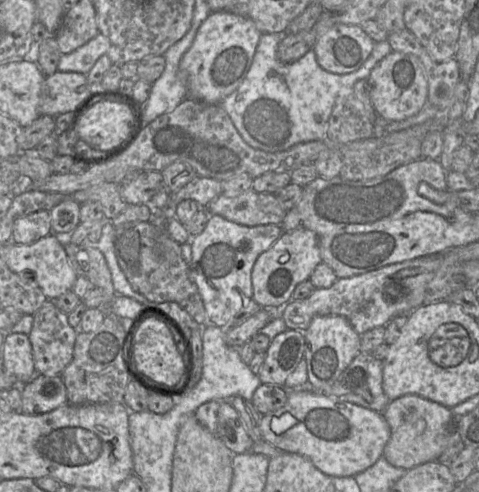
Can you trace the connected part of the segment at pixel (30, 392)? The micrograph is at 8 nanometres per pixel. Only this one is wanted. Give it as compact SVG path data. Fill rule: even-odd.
M60 375L35 376L22 387L22 406L24 414L37 415L50 412L68 403L67 389Z

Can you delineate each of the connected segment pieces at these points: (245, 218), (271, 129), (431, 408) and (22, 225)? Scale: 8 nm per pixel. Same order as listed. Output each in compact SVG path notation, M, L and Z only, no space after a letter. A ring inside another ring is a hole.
M252 188L236 197L220 194L206 209L210 214L246 226L280 225L287 213L276 194L256 192Z
M284 32L261 34L246 76L231 94L220 101L243 140L253 148L270 152L283 151L302 142L326 139L327 124L336 98L354 92L354 84L358 80L368 80L373 67L392 52L388 41L376 42L371 54L358 70L348 74L335 74L318 64L313 48L292 63L281 62L277 57L277 48L284 36Z
M416 394L391 400L383 411L383 416L390 426L390 438L382 456L391 465L405 470L437 460L448 445L450 430L456 419L452 409Z
M39 210L14 222L11 241L16 244L32 244L50 233L52 233L50 211Z

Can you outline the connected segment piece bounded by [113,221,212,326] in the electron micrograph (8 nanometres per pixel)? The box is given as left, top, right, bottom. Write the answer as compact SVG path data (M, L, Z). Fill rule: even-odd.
M131 221L114 227L114 252L117 262L134 291L150 302L178 303L201 326L212 325L198 287L191 277L190 265L183 259L181 244L149 221Z

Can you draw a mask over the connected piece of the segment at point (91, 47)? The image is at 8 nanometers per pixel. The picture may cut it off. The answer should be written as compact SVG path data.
M98 33L88 42L70 53L62 54L57 66L61 72L77 72L86 75L96 61L110 48L110 40Z

